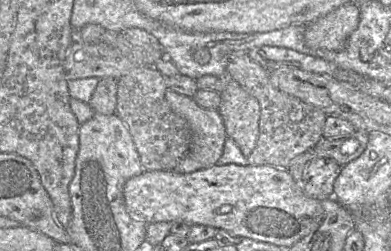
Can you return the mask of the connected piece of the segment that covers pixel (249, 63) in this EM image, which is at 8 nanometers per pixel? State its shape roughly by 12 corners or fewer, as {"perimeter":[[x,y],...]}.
{"perimeter":[[249,53],[226,75],[260,104],[248,165],[288,170],[328,115],[274,87]]}

